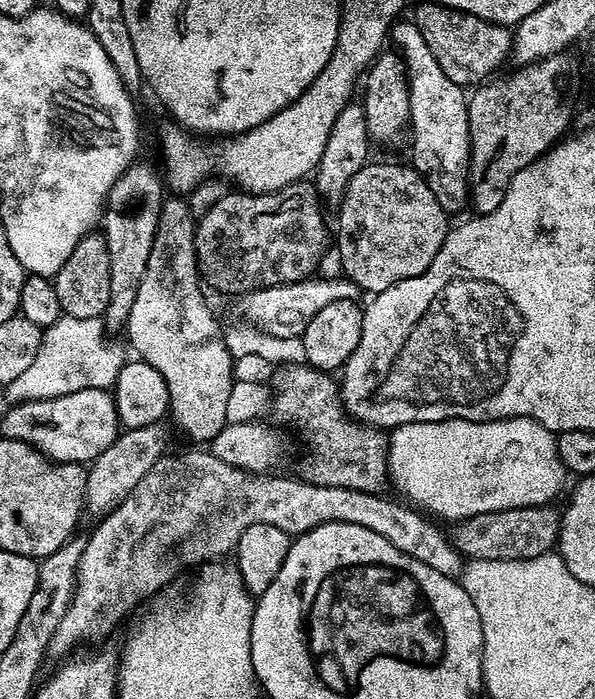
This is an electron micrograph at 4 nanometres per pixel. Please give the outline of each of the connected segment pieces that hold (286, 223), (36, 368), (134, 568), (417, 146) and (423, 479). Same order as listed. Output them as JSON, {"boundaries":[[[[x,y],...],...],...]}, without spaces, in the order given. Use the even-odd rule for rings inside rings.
{"boundaries":[[[[308,182],[291,184],[276,192],[229,191],[222,202],[214,202],[214,206],[201,215],[204,217],[199,217],[196,225],[196,258],[201,281],[220,292],[243,294],[256,288],[309,279],[324,252],[324,243],[330,240],[330,232],[324,229],[324,212],[320,204],[321,197]]],[[[61,315],[58,322],[43,329],[33,364],[6,385],[9,401],[21,404],[23,400],[49,400],[87,388],[111,389],[126,363],[126,356],[123,346],[116,340],[108,340],[107,334],[103,319]]],[[[210,450],[204,452],[180,452],[177,456],[166,454],[150,470],[146,470],[146,478],[130,490],[127,498],[120,501],[100,524],[84,540],[82,558],[76,571],[76,589],[72,595],[66,614],[62,614],[62,622],[58,622],[58,630],[54,630],[54,638],[48,647],[48,656],[64,658],[73,651],[75,644],[83,640],[92,640],[95,636],[104,636],[115,620],[116,612],[123,606],[130,609],[136,601],[146,596],[152,596],[164,583],[170,574],[167,571],[170,564],[168,555],[175,548],[192,547],[192,556],[199,562],[208,562],[213,558],[224,556],[235,549],[240,533],[256,523],[268,523],[287,532],[295,538],[303,532],[314,530],[314,526],[322,526],[326,522],[354,522],[354,526],[366,526],[366,530],[374,530],[374,534],[382,534],[386,542],[398,546],[402,554],[410,554],[410,558],[418,558],[418,562],[426,562],[430,570],[438,570],[438,574],[446,574],[453,578],[462,572],[462,557],[455,548],[449,533],[444,532],[423,511],[401,502],[399,499],[387,500],[384,494],[359,492],[338,486],[318,486],[309,484],[303,478],[291,480],[288,476],[276,476],[246,472],[235,468],[232,464],[222,462]],[[204,528],[209,528],[208,541],[203,544]]],[[[401,19],[393,23],[390,29],[390,40],[395,51],[404,58],[404,64],[408,67],[408,89],[410,90],[410,140],[412,136],[412,160],[416,171],[424,175],[424,179],[436,191],[437,196],[447,198],[456,196],[460,191],[465,191],[468,180],[468,159],[472,153],[470,142],[470,126],[468,125],[468,101],[465,89],[459,84],[450,82],[442,66],[438,66],[438,58],[430,54],[430,46],[426,46],[426,38],[422,38],[422,30],[411,19]]],[[[525,416],[505,420],[439,420],[402,424],[391,429],[388,441],[390,484],[417,509],[433,517],[445,516],[448,522],[459,522],[468,516],[494,510],[552,504],[555,496],[563,490],[566,477],[556,437],[557,433]]]]}

